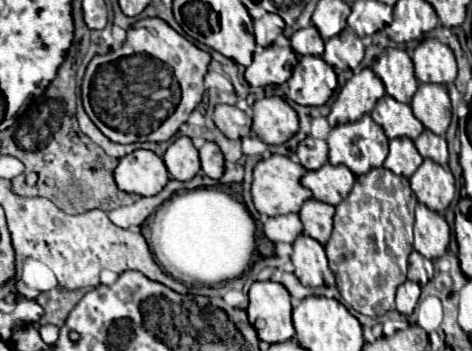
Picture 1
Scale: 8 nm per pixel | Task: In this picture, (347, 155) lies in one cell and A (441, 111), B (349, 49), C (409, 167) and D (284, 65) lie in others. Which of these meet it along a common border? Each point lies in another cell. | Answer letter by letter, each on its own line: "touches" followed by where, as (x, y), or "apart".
A: apart
B: apart
C: touches (387, 153)
D: apart

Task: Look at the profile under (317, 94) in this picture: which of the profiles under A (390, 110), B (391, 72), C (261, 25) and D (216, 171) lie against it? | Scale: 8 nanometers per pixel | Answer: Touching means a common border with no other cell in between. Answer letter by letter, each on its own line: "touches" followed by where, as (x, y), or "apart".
A: apart
B: apart
C: apart
D: apart

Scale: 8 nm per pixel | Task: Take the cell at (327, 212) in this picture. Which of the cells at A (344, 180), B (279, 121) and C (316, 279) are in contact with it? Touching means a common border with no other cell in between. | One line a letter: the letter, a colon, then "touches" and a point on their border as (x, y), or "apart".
A: touches (323, 201)
B: apart
C: touches (313, 238)

